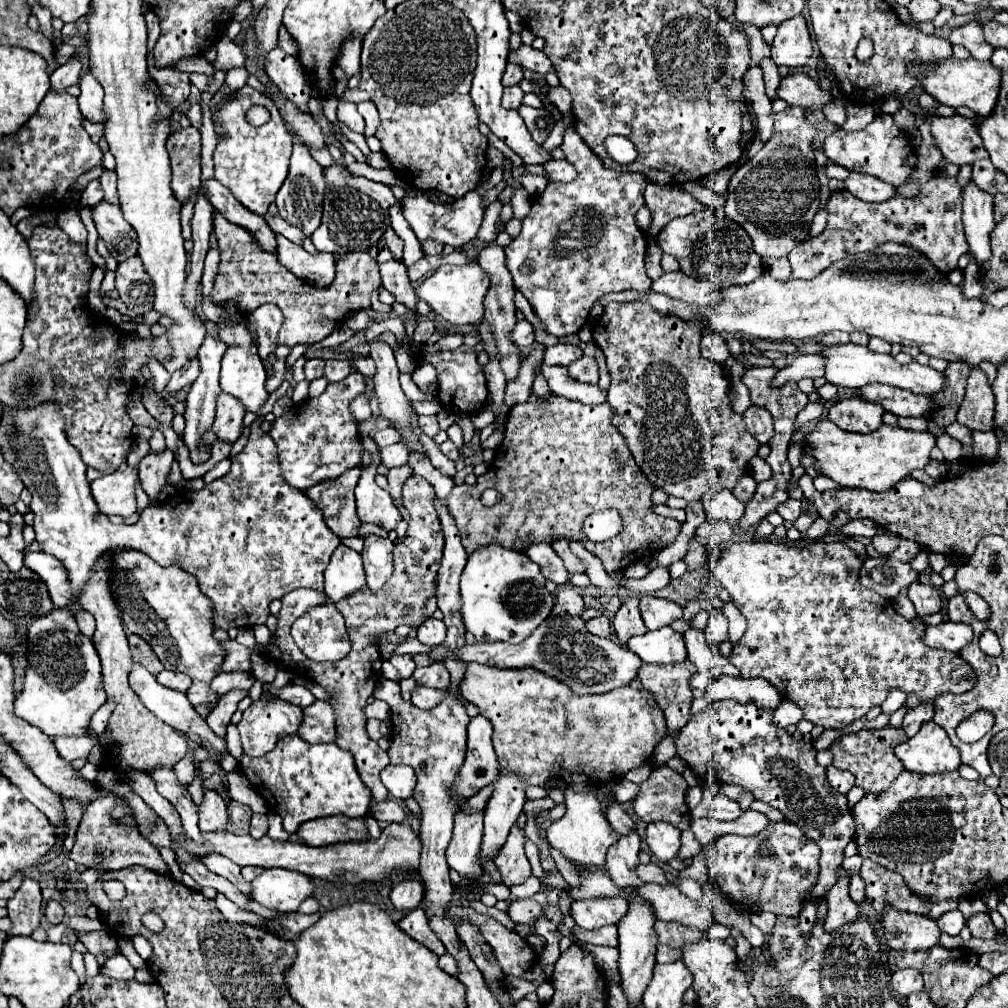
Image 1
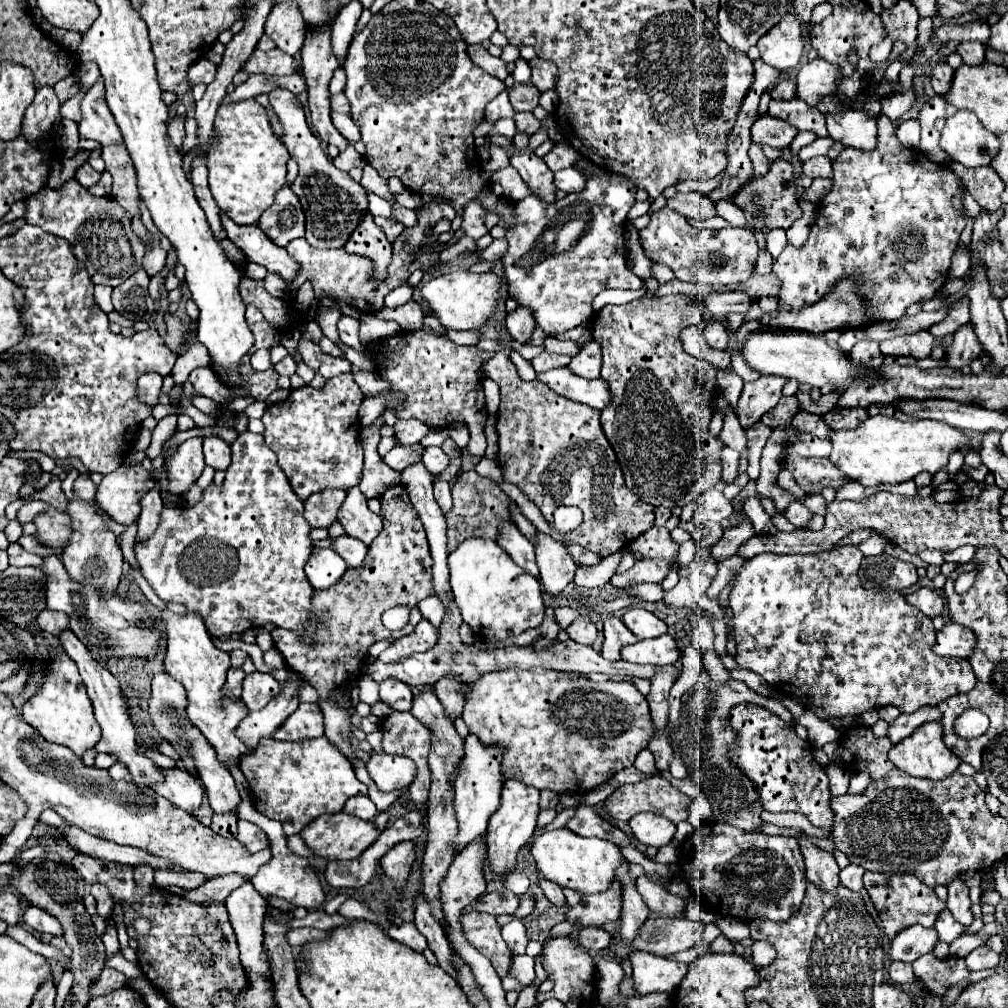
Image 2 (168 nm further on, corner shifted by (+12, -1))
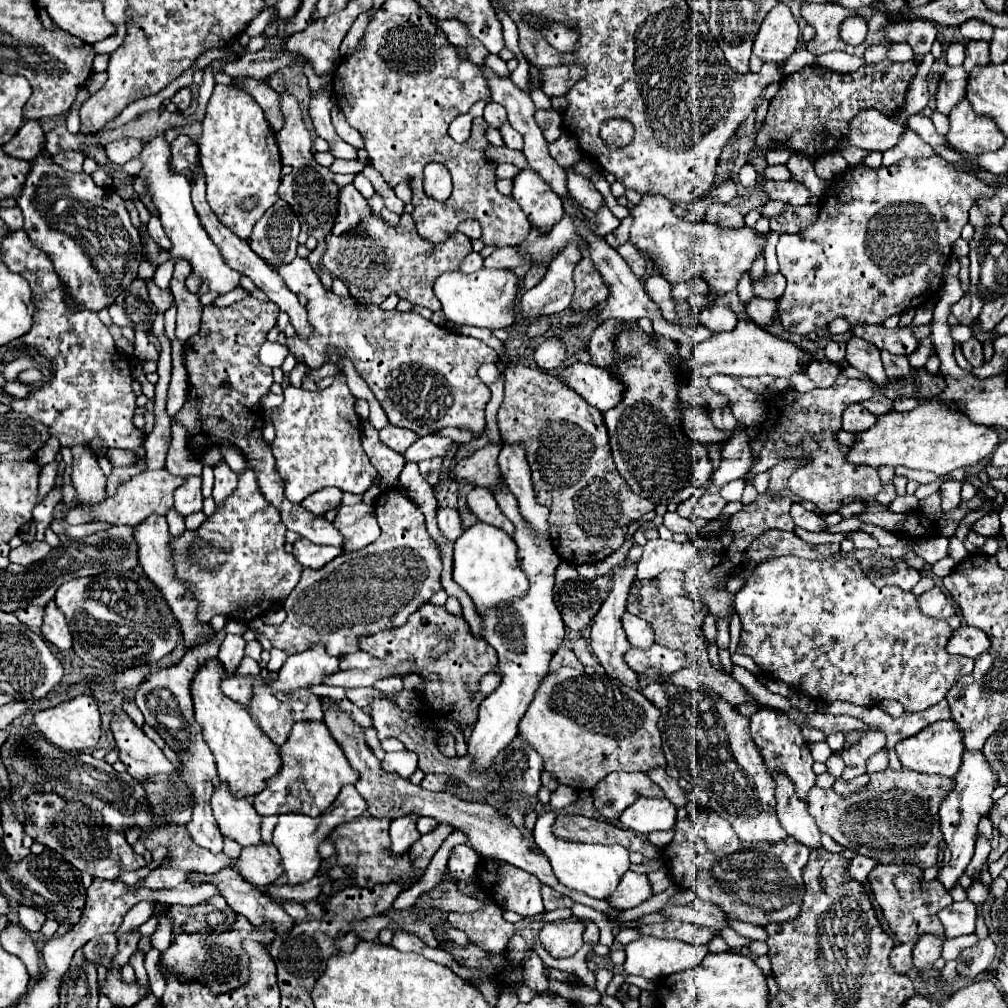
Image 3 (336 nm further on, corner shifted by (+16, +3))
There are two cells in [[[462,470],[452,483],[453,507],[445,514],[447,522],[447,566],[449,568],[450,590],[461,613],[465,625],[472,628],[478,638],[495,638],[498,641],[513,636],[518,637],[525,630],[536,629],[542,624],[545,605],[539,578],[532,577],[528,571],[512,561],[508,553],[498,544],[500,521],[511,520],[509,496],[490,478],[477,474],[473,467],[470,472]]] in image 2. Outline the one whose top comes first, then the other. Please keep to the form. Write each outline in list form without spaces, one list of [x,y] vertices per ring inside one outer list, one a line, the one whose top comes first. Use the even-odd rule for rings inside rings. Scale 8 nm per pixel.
[[[473,467],[470,472],[462,470],[452,483],[453,507],[445,514],[447,522],[447,552],[451,553],[462,544],[464,540],[472,537],[487,538],[497,541],[499,539],[500,521],[511,520],[509,511],[509,496],[504,494],[500,486],[490,478],[477,474]]]
[[[479,537],[467,538],[454,552],[449,553],[447,566],[450,590],[453,591],[462,621],[472,628],[478,638],[495,638],[502,641],[505,638],[518,637],[525,630],[536,629],[542,624],[546,614],[539,578],[532,577],[528,571],[516,565],[498,541]]]

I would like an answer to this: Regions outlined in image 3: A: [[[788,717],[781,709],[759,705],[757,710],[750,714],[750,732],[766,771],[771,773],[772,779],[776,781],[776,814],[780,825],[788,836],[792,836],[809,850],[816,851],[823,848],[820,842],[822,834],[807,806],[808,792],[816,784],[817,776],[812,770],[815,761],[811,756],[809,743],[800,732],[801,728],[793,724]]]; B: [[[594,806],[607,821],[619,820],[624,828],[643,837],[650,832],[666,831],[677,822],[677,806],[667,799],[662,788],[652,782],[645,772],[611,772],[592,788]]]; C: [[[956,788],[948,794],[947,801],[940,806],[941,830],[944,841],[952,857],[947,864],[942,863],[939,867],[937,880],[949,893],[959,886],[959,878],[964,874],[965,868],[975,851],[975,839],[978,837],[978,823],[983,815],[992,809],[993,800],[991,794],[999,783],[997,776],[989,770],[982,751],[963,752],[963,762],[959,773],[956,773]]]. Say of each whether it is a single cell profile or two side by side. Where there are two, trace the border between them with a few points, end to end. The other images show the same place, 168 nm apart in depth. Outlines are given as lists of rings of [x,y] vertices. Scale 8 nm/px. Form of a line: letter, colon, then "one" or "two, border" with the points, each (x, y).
A: two, border (771, 773), (774, 770), (782, 773), (791, 782), (795, 795), (806, 802)
B: two, border (666, 799), (640, 797), (619, 816), (619, 819)
C: one

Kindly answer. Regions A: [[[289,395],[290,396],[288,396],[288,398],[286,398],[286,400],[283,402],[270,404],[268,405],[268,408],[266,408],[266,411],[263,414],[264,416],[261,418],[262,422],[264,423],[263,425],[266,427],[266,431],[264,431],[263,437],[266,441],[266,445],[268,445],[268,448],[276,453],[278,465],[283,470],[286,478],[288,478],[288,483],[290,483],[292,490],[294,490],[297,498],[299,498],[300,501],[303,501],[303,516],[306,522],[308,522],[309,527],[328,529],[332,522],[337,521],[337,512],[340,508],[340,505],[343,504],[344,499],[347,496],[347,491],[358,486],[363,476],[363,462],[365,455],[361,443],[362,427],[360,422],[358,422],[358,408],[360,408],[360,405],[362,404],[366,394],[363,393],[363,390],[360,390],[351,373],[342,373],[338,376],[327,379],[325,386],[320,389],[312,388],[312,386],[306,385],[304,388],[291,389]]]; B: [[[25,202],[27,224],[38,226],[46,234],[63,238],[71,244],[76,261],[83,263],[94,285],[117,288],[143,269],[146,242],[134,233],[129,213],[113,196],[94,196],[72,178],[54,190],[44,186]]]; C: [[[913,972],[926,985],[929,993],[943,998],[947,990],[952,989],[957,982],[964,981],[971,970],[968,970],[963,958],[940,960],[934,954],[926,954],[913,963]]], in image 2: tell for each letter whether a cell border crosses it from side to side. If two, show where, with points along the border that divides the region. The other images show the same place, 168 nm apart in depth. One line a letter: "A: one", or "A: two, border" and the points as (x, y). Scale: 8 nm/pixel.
A: two, border (346, 491), (341, 488), (327, 488), (312, 493), (303, 501)
B: one
C: one

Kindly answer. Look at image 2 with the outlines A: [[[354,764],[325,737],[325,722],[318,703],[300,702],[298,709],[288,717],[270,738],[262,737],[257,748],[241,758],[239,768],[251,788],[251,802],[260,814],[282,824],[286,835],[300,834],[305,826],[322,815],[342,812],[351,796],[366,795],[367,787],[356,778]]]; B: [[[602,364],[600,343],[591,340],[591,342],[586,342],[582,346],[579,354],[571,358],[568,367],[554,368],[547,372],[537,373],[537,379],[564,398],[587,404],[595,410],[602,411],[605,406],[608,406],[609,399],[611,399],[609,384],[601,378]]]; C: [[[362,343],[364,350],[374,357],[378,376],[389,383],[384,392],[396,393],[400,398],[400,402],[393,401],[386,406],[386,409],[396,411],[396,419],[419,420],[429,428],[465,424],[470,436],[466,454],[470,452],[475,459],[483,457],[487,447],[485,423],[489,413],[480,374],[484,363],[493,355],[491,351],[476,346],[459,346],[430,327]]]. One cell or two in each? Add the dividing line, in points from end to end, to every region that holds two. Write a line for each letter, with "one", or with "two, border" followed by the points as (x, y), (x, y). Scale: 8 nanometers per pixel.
A: two, border (274, 736), (280, 740), (298, 740), (324, 736)
B: two, border (567, 367), (583, 377), (600, 377)
C: one

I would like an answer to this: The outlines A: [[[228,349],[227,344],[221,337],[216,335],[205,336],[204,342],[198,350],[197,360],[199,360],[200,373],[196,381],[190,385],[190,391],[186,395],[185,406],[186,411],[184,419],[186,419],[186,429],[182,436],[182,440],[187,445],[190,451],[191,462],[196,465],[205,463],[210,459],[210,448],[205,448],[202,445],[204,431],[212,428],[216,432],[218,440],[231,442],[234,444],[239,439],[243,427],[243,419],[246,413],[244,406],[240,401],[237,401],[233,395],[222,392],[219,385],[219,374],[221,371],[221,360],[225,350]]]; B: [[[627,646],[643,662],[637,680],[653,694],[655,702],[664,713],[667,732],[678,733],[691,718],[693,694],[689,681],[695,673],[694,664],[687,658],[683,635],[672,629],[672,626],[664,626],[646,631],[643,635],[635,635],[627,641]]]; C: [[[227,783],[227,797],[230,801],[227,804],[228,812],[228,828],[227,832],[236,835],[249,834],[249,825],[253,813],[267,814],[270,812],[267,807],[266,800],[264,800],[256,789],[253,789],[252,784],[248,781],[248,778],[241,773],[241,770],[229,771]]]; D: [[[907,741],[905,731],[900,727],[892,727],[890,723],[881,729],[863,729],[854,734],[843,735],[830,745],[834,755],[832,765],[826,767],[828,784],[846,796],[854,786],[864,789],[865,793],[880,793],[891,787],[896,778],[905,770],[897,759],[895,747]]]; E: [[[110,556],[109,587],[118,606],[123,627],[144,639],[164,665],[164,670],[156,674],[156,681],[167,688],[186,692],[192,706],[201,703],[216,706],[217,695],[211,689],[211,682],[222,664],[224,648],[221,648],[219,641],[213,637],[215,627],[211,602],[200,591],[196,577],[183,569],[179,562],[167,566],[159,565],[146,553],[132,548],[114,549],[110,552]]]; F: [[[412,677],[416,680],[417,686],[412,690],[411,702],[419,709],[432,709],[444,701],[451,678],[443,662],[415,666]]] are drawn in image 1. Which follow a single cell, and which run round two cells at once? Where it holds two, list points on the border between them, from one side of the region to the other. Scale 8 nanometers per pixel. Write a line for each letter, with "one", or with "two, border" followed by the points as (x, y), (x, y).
A: two, border (221, 392), (215, 397), (214, 418), (211, 427)
B: two, border (687, 658), (670, 663), (643, 664)
C: two, border (230, 800), (246, 804), (253, 812)
D: two, border (831, 765), (847, 770), (854, 778), (855, 785)
E: two, border (164, 670), (181, 671), (189, 677), (191, 683), (184, 691)
F: two, border (417, 686), (423, 685), (446, 689)

